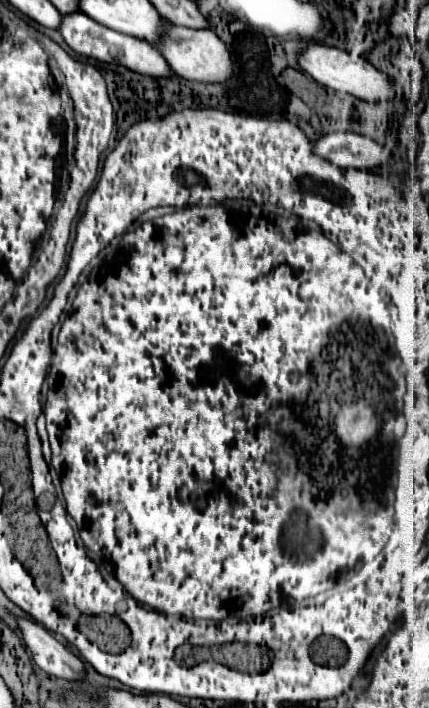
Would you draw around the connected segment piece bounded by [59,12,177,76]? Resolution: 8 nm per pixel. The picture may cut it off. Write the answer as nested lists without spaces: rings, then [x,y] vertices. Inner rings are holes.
[[[83,12],[63,16],[63,24],[61,24],[59,32],[65,38],[65,42],[69,44],[69,48],[73,48],[81,56],[95,58],[99,62],[119,64],[119,66],[125,66],[127,70],[141,72],[143,76],[177,76],[175,72],[171,72],[171,68],[167,68],[167,60],[163,60],[163,54],[159,54],[155,46],[143,44],[143,40],[139,40],[139,38],[125,36],[111,28],[105,28],[99,22],[85,16]]]

